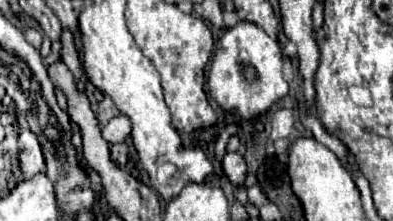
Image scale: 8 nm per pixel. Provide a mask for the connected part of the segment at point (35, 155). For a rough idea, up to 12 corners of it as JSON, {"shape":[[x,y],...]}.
{"shape":[[31,129],[19,133],[23,179],[45,173],[41,145]]}

